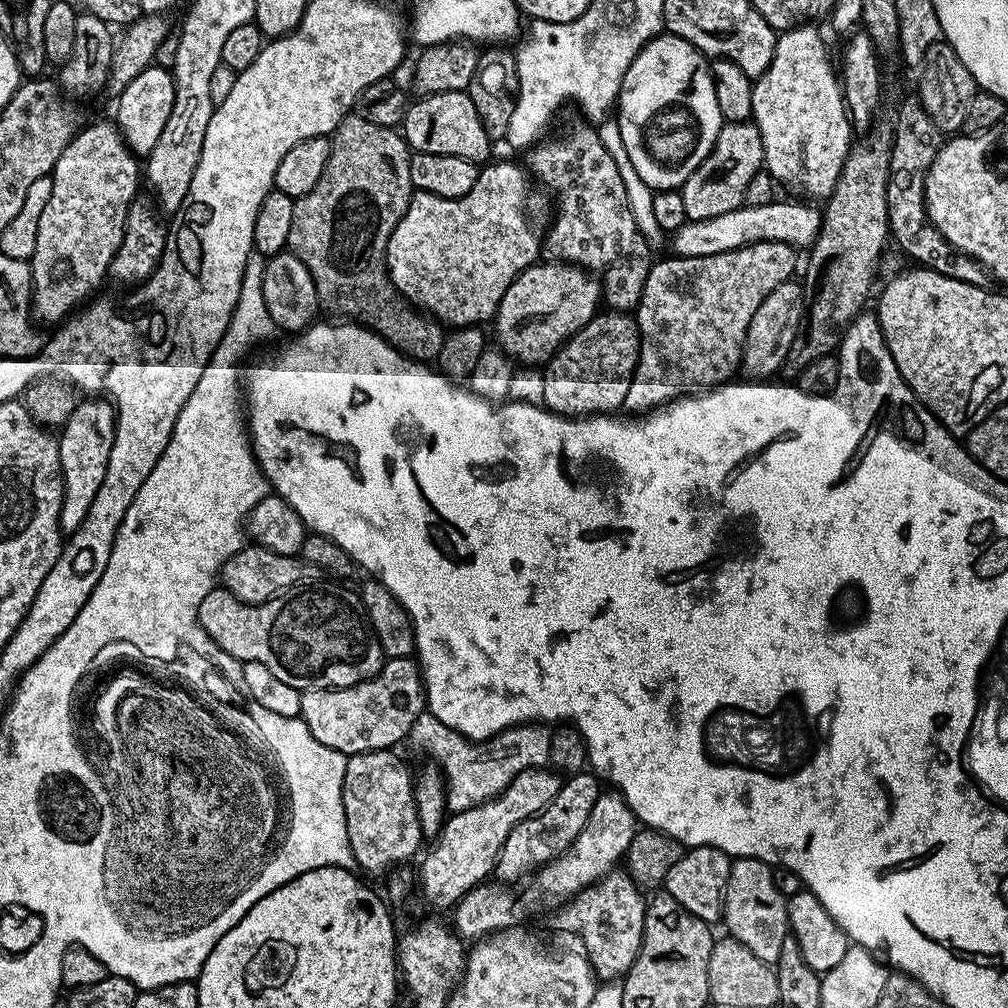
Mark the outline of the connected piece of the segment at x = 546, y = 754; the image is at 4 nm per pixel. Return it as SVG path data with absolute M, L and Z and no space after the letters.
M425 710L412 724L410 741L420 752L429 752L433 756L446 781L446 808L449 813L465 812L493 800L498 793L504 792L518 774L522 774L527 768L543 768L548 764L550 758L552 733L543 723L533 722L530 724L518 724L514 728L508 728L497 736L491 736L488 740L473 742L467 740L462 734L450 730L446 722L438 722L434 714Z

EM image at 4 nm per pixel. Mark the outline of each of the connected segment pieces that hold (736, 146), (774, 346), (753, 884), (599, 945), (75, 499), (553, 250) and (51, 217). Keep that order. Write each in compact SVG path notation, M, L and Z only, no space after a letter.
M725 123L707 158L700 163L698 170L686 178L679 188L682 203L686 205L689 220L718 218L718 214L730 214L730 210L741 207L748 195L748 187L760 169L764 168L764 147L762 134L755 123Z
M795 279L787 280L784 284L779 284L774 290L770 290L770 294L767 298L762 302L762 306L758 306L758 310L754 310L754 318L750 318L750 326L748 327L748 333L746 334L746 338L744 339L744 359L742 361L742 372L745 372L745 377L751 378L756 382L764 382L769 378L775 377L772 376L775 372L779 373L781 369L784 367L784 363L786 362L786 354L790 354L790 346L794 346L794 338L800 332L800 326L804 319L804 313L806 311L806 296L800 293L800 288L796 285L797 281Z
M741 856L732 860L730 878L724 891L722 924L728 927L727 935L738 941L750 954L762 962L775 965L782 954L784 940L790 934L788 902L778 890L774 868L769 861Z
M620 870L600 877L596 883L580 892L575 900L568 901L563 909L564 924L580 935L584 943L583 951L597 977L612 982L628 975L644 941L645 907L645 893L632 881L631 876Z
M84 398L79 401L70 418L59 429L60 461L64 475L64 497L60 511L60 526L65 533L71 534L82 526L82 518L94 503L94 494L106 478L106 466L110 462L110 450L116 437L116 410L107 398Z
M583 123L574 125L565 136L560 136L557 140L541 139L526 152L527 171L533 177L536 175L556 195L556 208L560 211L548 228L548 237L543 237L542 248L545 253L552 255L549 257L553 261L574 264L595 276L600 281L603 303L608 304L609 309L628 314L640 304L648 272L654 263L654 252L640 233L634 214L628 208L626 186L623 185L618 166L603 146L597 129L591 123Z
M111 119L100 120L89 128L81 127L77 131L52 168L51 178L50 202L46 202L42 218L38 218L38 242L34 242L34 254L30 261L30 312L37 321L45 320L46 323L55 325L73 315L93 295L91 292L106 280L110 262L124 237L128 207L137 199L136 187L140 180L142 184L142 164L128 149L128 144L115 123Z

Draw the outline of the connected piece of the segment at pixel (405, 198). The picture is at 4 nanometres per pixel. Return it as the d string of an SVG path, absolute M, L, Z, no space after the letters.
M355 114L345 116L330 139L332 153L322 178L318 178L318 186L296 200L287 251L293 252L310 270L323 311L341 312L341 317L363 324L413 362L435 361L442 350L445 325L413 308L388 277L388 239L414 195L410 182L412 152L397 129L374 126L374 122L366 122L366 118Z

